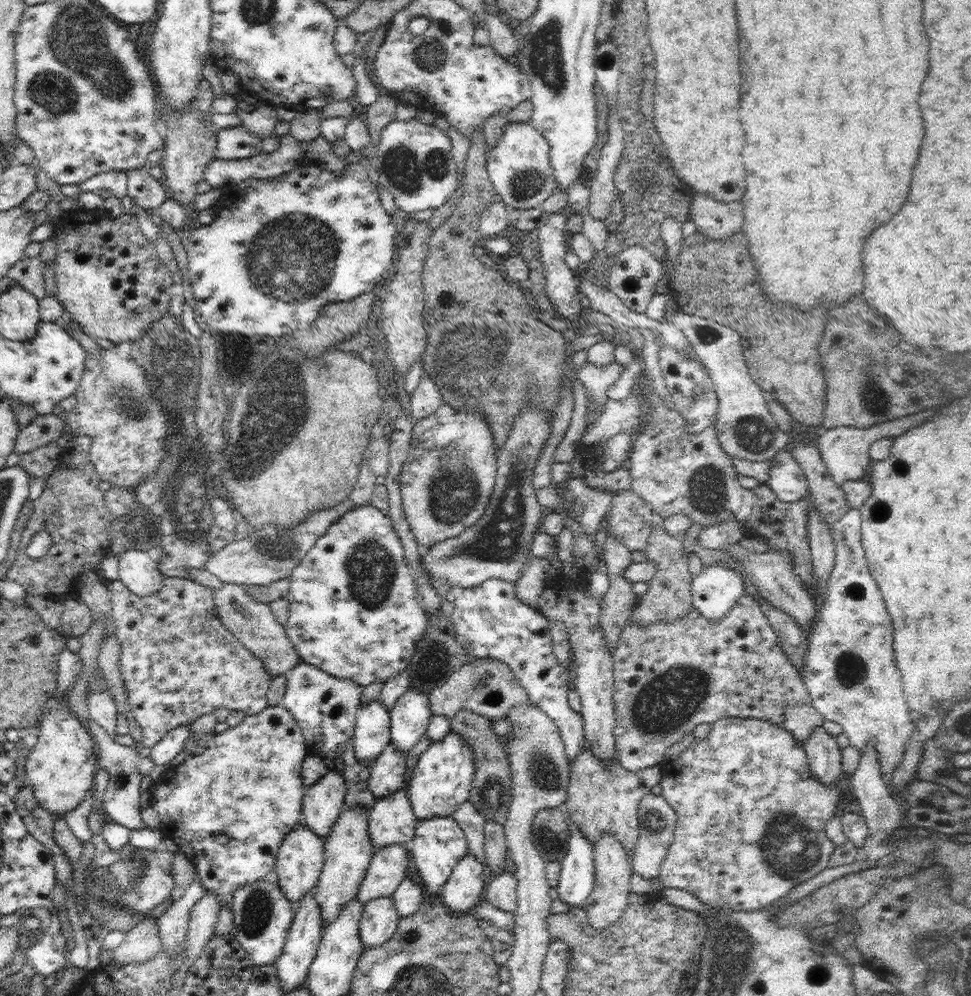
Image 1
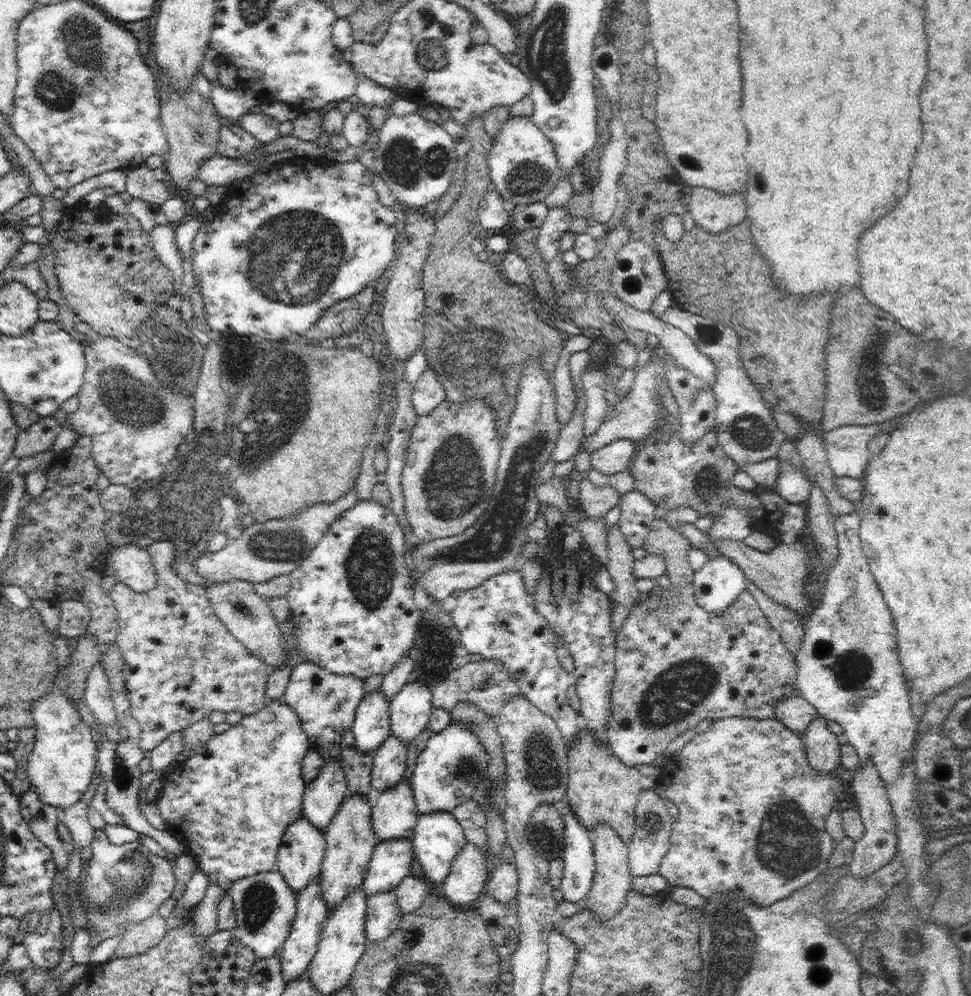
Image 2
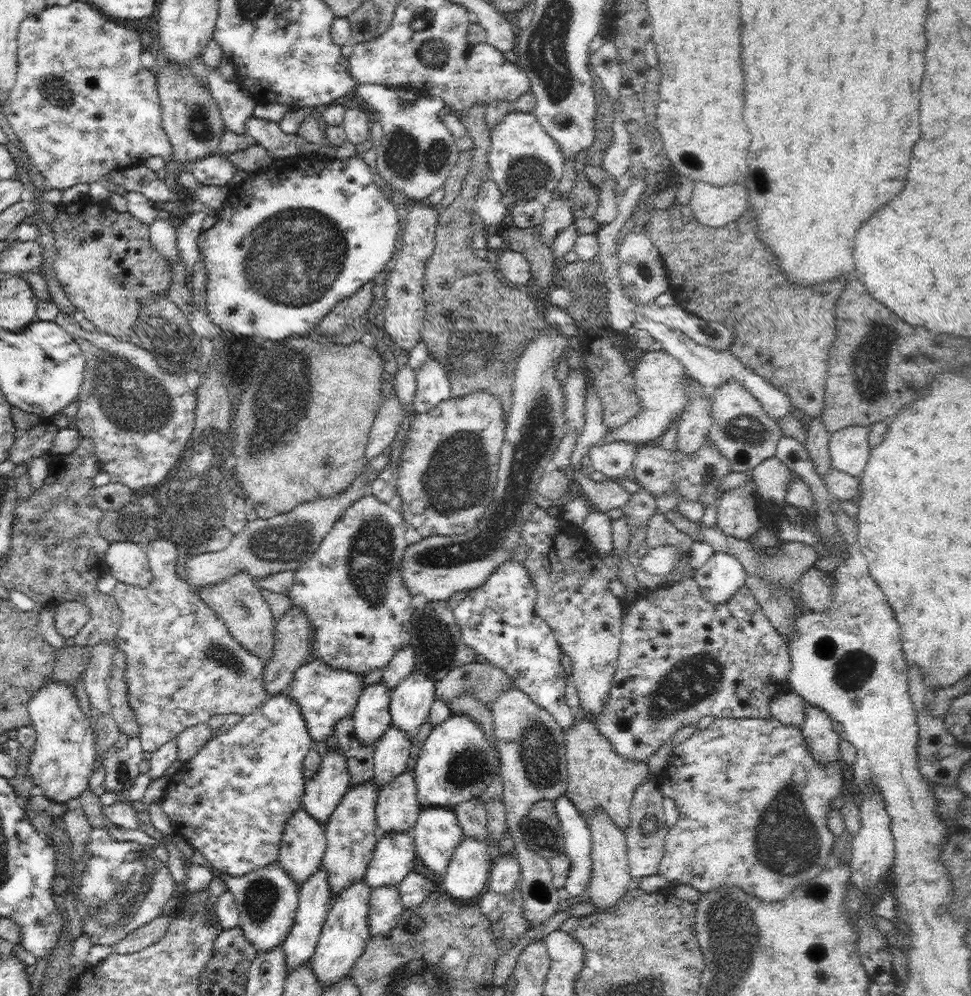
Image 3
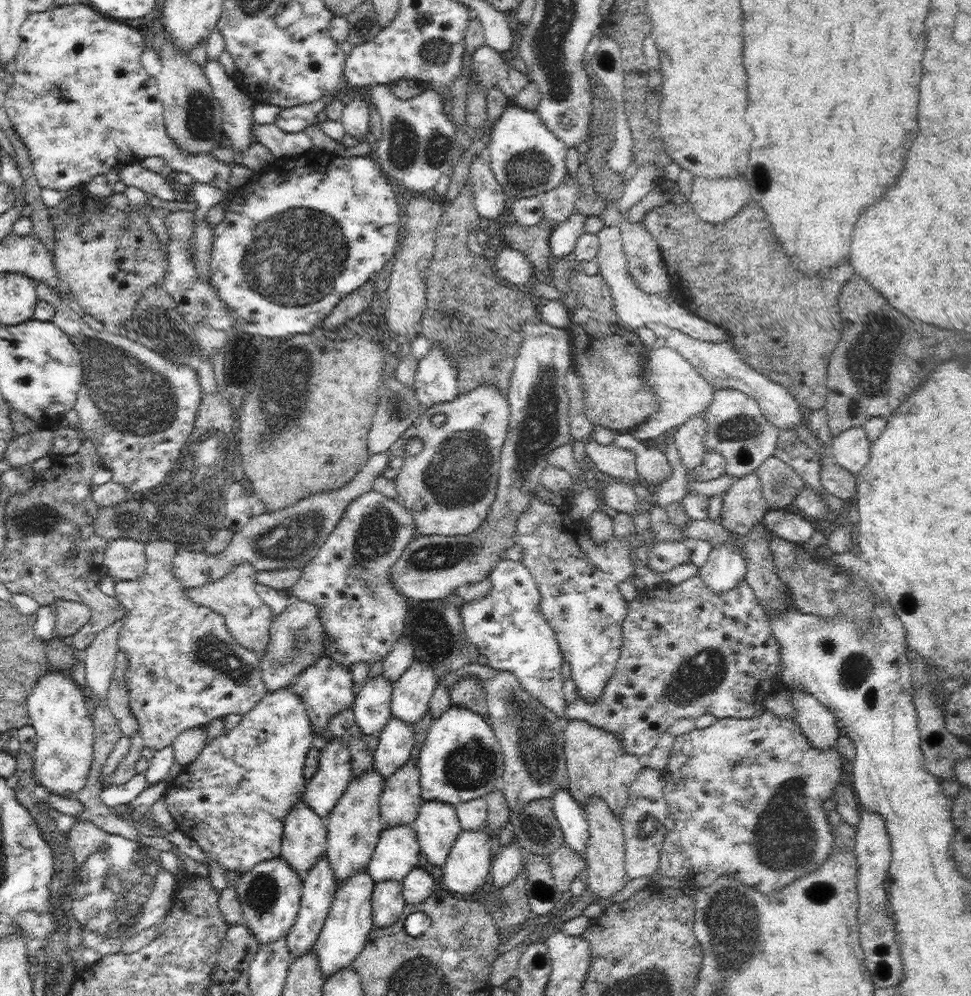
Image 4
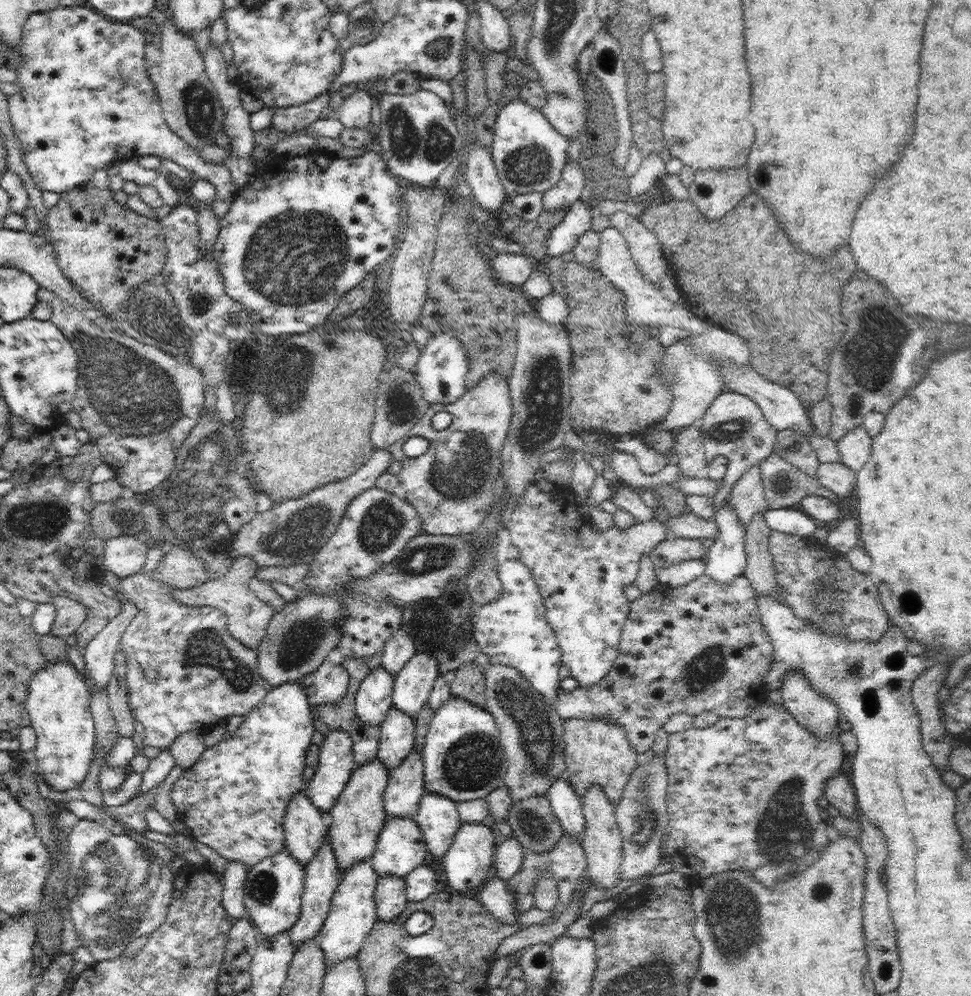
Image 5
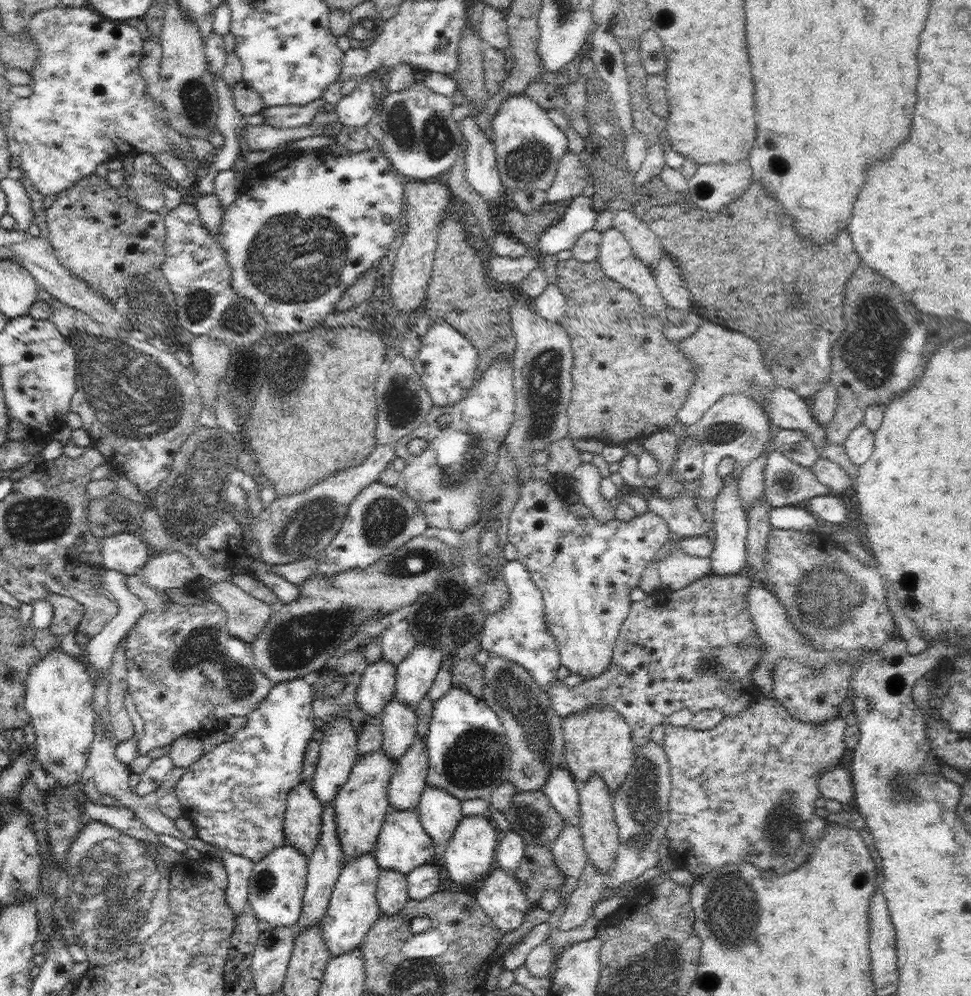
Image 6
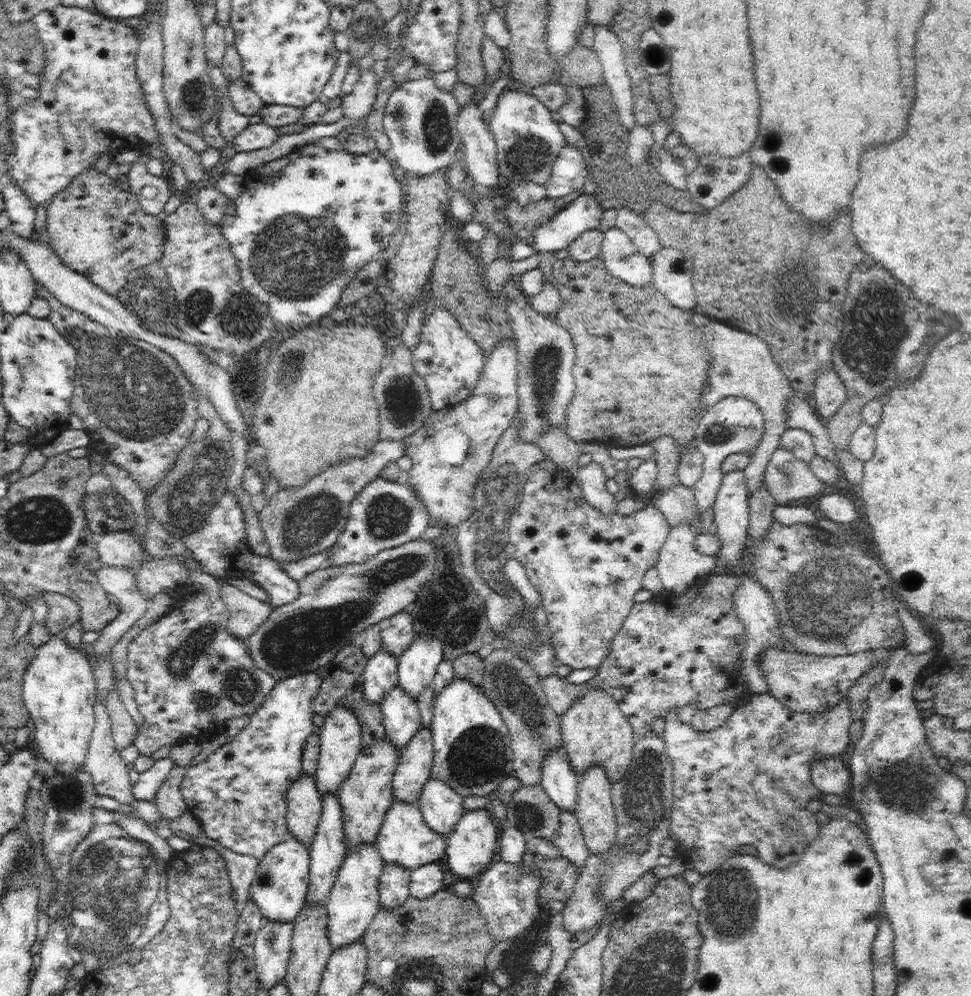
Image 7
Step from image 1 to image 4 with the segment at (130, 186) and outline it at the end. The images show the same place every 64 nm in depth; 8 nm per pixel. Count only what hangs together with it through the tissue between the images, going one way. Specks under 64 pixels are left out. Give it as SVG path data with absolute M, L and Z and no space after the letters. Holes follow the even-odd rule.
M136 162L121 167L119 176L126 186L135 186L147 195L156 195L165 200L168 206L175 204L174 190L166 181L165 174L150 171L148 168L143 168L140 162Z

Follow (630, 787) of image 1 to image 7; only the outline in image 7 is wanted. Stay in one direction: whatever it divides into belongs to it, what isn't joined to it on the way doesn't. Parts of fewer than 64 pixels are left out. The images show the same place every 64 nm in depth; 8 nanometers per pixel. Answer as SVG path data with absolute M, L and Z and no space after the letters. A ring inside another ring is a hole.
M588 687L581 698L572 702L572 707L561 715L561 734L564 754L570 759L578 776L584 775L584 771L592 765L602 765L610 782L616 783L628 771L633 759L636 736L616 700L601 688Z

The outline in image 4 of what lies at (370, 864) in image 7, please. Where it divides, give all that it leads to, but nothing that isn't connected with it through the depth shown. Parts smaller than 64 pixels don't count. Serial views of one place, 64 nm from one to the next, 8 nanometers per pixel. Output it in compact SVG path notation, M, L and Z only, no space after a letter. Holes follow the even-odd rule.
M360 869L346 882L338 885L334 895L332 906L328 911L324 926L316 939L315 949L320 963L322 976L328 977L338 970L352 965L354 959L361 954L366 939L374 923L372 920L372 892L374 890L374 881L368 869Z

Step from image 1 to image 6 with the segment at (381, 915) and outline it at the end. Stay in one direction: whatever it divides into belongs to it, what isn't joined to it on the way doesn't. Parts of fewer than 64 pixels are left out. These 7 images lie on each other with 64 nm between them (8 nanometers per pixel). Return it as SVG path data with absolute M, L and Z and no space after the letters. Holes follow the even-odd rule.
M381 868L377 882L376 900L380 912L384 915L394 915L402 910L408 902L407 874L394 869Z

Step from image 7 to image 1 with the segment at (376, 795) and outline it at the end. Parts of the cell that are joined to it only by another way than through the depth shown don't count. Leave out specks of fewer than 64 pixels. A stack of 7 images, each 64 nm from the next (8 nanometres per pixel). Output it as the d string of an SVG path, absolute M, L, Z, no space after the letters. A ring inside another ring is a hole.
M362 805L346 806L332 829L324 839L324 864L317 886L314 888L314 897L318 901L322 913L322 926L332 923L346 903L357 896L360 884L364 880L370 860L372 860L373 845L368 835L368 815L366 807Z

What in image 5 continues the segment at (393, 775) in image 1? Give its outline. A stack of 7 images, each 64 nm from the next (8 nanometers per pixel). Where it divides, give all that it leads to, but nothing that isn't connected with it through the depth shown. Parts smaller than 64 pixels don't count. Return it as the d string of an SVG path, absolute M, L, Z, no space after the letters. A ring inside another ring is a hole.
M393 705L381 724L381 739L377 757L388 772L398 767L412 751L415 740L415 719Z

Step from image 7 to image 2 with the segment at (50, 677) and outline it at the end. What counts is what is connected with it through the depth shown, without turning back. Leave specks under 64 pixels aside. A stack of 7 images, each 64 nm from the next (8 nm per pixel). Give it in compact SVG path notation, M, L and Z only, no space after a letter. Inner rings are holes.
M58 690L38 698L31 707L35 743L27 762L27 775L43 803L60 808L82 799L97 771L97 736L82 720L68 696Z

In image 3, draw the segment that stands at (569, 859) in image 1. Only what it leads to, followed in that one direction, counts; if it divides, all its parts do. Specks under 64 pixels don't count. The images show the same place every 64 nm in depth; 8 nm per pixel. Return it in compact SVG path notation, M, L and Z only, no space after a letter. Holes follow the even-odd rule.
M566 794L555 800L554 808L562 826L564 852L572 861L564 888L572 896L572 901L581 900L590 886L593 867L589 824Z

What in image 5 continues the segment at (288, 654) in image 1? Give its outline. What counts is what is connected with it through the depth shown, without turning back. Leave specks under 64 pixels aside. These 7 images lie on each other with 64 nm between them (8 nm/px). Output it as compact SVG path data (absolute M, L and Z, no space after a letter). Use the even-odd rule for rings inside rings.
M242 556L233 562L228 574L216 580L208 580L205 584L189 589L171 589L174 600L186 604L190 608L213 607L222 611L227 618L227 628L230 635L251 649L258 648L265 638L267 627L274 616L274 609L257 598L249 588L252 577L256 574L254 561L250 556Z

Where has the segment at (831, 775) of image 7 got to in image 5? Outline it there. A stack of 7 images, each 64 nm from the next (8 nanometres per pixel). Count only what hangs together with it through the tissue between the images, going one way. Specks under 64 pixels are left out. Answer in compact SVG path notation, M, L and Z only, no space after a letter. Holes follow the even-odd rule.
M840 772L836 777L826 780L824 797L830 805L840 810L840 814L852 817L852 819L859 818L857 798L849 775Z

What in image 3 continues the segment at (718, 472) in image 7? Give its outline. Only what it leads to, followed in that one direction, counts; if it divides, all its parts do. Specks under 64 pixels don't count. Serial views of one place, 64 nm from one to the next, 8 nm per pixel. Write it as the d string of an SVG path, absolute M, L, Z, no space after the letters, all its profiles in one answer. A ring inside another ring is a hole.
M726 380L714 390L711 398L712 427L707 440L729 460L732 472L750 473L757 464L775 454L782 437L781 427L764 412L760 400L756 400L748 388L738 384L738 380Z

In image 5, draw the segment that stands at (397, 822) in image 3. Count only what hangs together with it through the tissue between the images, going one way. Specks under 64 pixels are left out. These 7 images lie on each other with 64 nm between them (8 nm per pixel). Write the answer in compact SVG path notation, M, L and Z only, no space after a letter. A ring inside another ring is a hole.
M413 748L402 763L389 773L390 778L383 796L386 816L415 819L424 791L422 750Z

